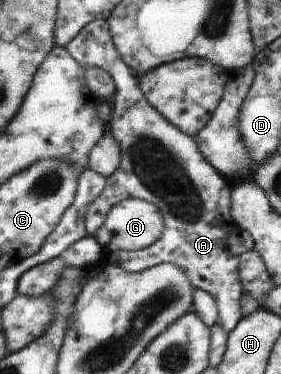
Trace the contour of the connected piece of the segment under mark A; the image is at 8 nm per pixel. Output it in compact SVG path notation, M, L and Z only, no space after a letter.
M106 20L91 22L65 49L83 68L98 67L117 83L117 95L112 101L113 119L107 124L107 130L121 149L121 164L113 175L106 177L104 191L88 205L88 211L84 215L87 235L92 237L102 227L108 211L123 198L139 198L156 205L165 221L165 231L162 231L161 238L153 246L136 251L116 251L111 255L120 263L120 268L133 273L162 263L184 267L192 286L206 291L216 301L218 323L224 327L224 331L232 332L244 316L244 292L238 275L238 256L226 249L226 239L234 227L237 227L232 221L233 215L230 215L230 187L206 163L201 151L198 151L194 137L170 124L145 99L139 78L116 51Z

